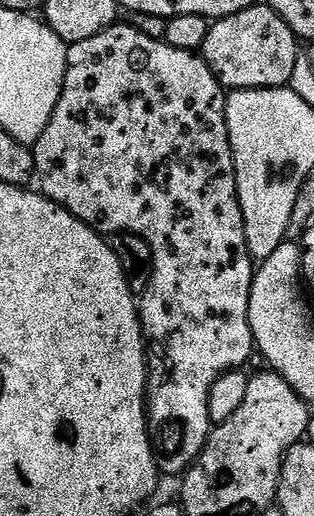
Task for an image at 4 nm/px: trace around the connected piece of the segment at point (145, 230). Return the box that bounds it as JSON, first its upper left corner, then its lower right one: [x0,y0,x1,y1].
[34,22,256,473]

